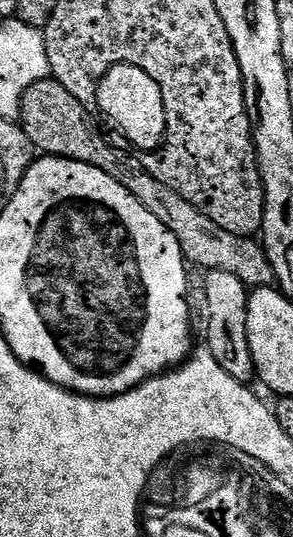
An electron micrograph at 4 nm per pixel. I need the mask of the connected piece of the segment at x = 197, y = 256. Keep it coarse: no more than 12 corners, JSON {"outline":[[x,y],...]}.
{"outline":[[49,77],[24,92],[35,151],[108,172],[176,236],[191,267],[275,285],[241,238],[117,154],[87,106]]}

